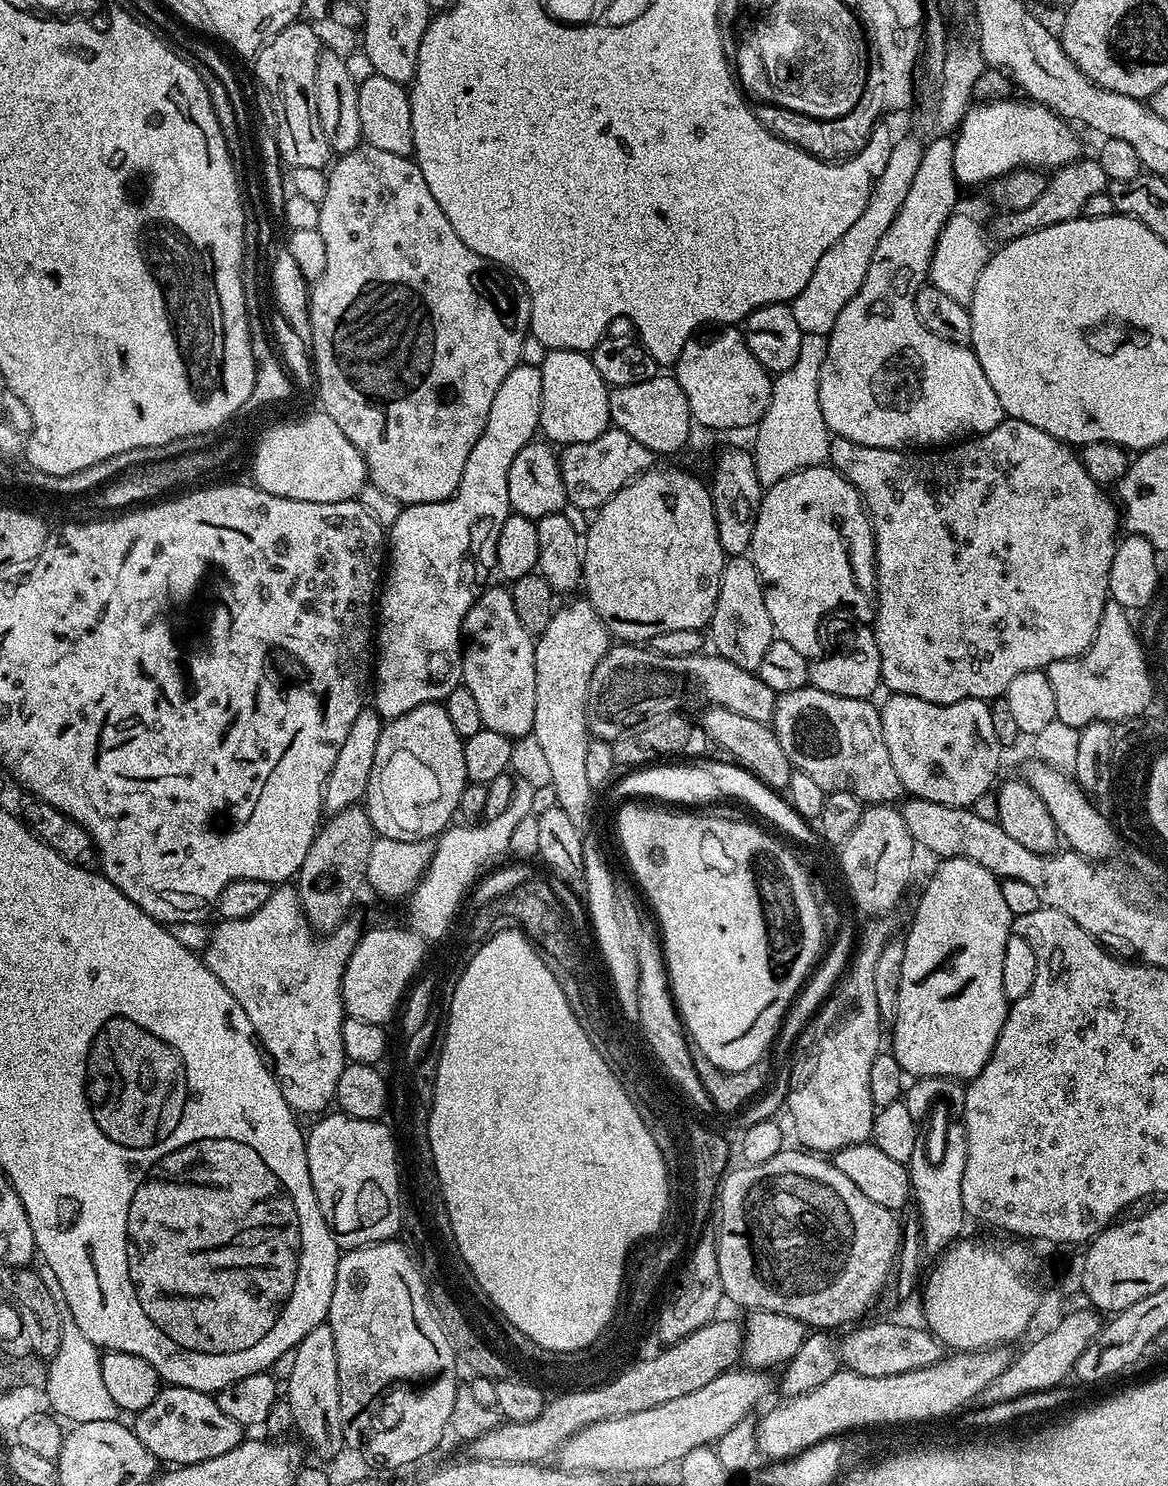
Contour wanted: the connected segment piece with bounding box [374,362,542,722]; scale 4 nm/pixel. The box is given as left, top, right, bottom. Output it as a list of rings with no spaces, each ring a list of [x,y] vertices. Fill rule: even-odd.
[[[519,363],[506,376],[494,394],[490,413],[486,414],[486,426],[478,442],[474,442],[474,450],[470,450],[470,458],[466,458],[466,470],[462,470],[462,482],[458,482],[458,490],[441,504],[409,504],[401,507],[397,520],[386,532],[386,575],[382,580],[382,591],[378,596],[378,627],[374,632],[374,688],[376,684],[376,701],[374,707],[381,720],[387,722],[406,714],[406,710],[414,710],[414,706],[442,702],[450,694],[450,690],[461,687],[464,674],[464,657],[462,655],[462,633],[464,619],[470,606],[480,595],[484,579],[496,567],[496,547],[498,546],[498,530],[502,530],[502,522],[510,515],[510,490],[506,490],[506,478],[510,478],[510,465],[522,446],[531,444],[537,435],[540,422],[542,374],[540,367]]]

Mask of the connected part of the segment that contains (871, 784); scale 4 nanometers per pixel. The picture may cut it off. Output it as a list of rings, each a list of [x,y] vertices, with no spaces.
[[[811,686],[781,693],[776,700],[772,729],[793,769],[810,774],[825,794],[854,794],[865,805],[891,805],[905,795],[882,738],[880,709],[871,699],[838,698]]]

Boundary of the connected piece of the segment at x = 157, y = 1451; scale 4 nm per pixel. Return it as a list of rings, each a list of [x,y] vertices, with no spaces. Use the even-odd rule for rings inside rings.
[[[161,1387],[160,1393],[146,1406],[146,1410],[135,1413],[134,1431],[138,1442],[156,1456],[157,1461],[168,1466],[183,1466],[206,1462],[234,1450],[245,1439],[246,1432],[234,1418],[218,1410],[215,1395],[189,1388]]]

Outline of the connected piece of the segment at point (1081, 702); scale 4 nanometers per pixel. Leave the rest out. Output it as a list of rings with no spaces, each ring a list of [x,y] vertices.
[[[1109,599],[1102,610],[1102,618],[1098,622],[1098,630],[1094,634],[1094,642],[1088,649],[1074,658],[1062,658],[1047,668],[1050,686],[1054,686],[1054,702],[1056,703],[1056,719],[1066,722],[1066,726],[1077,730],[1085,728],[1099,720],[1119,722],[1139,717],[1139,712],[1152,700],[1152,680],[1150,670],[1141,663],[1141,653],[1145,650],[1137,629],[1128,621],[1129,609]]]

